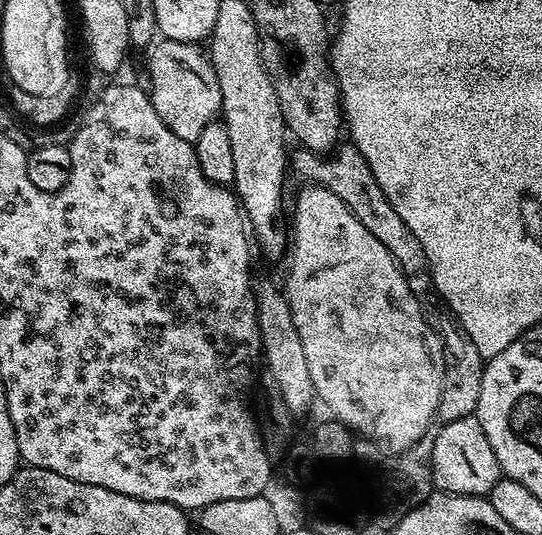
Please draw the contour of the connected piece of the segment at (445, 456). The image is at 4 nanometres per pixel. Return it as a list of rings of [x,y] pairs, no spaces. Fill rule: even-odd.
[[[477,416],[461,417],[434,433],[430,472],[433,488],[443,493],[469,497],[490,494],[494,484],[500,480],[500,470],[496,451],[492,451],[492,443],[488,443],[488,435],[484,435],[484,427],[480,427]]]

